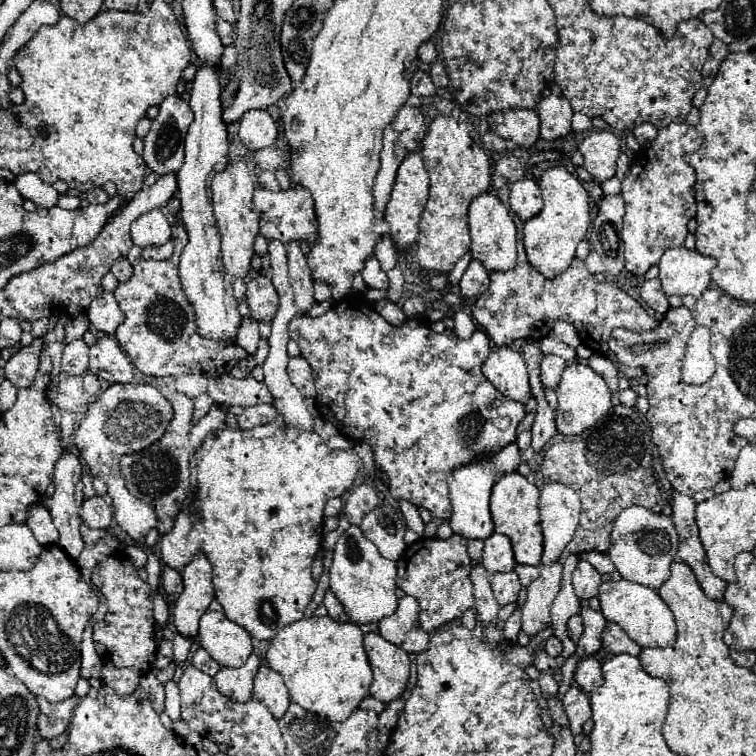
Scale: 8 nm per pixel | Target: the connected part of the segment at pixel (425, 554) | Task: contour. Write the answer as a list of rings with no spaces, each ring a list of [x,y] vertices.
[[[452,534],[450,538],[420,538],[412,546],[406,546],[402,560],[398,562],[398,582],[396,586],[414,596],[420,604],[418,622],[426,632],[444,626],[446,622],[460,618],[466,610],[474,606],[472,582],[468,578],[472,560],[466,554],[468,540]]]

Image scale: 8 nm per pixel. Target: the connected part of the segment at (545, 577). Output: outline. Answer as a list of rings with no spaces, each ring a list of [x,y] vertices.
[[[558,562],[540,566],[540,576],[532,580],[526,588],[526,604],[520,608],[524,634],[536,636],[542,628],[550,624],[550,606],[560,592],[560,582],[562,568]]]

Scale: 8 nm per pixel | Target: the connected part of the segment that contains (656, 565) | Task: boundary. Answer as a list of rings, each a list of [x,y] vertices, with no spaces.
[[[628,506],[614,520],[612,546],[608,550],[608,556],[624,580],[658,590],[670,576],[670,564],[674,562],[678,545],[676,528],[668,516],[656,514],[644,506]]]

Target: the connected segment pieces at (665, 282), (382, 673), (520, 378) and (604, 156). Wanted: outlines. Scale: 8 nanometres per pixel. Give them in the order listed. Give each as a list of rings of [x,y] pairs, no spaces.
[[[684,246],[670,248],[664,252],[658,264],[658,280],[662,282],[662,292],[666,296],[690,294],[694,298],[700,298],[702,292],[712,284],[710,270],[714,266],[714,258],[704,256],[696,250],[686,250]]]
[[[366,632],[364,646],[374,672],[370,694],[384,704],[402,696],[410,678],[408,654],[384,640],[378,632]]]
[[[512,346],[494,348],[488,360],[484,362],[482,372],[504,398],[518,400],[522,404],[530,398],[526,364],[516,348]]]
[[[590,132],[578,146],[584,156],[584,168],[592,178],[604,182],[616,174],[616,162],[620,154],[620,140],[606,132]]]

